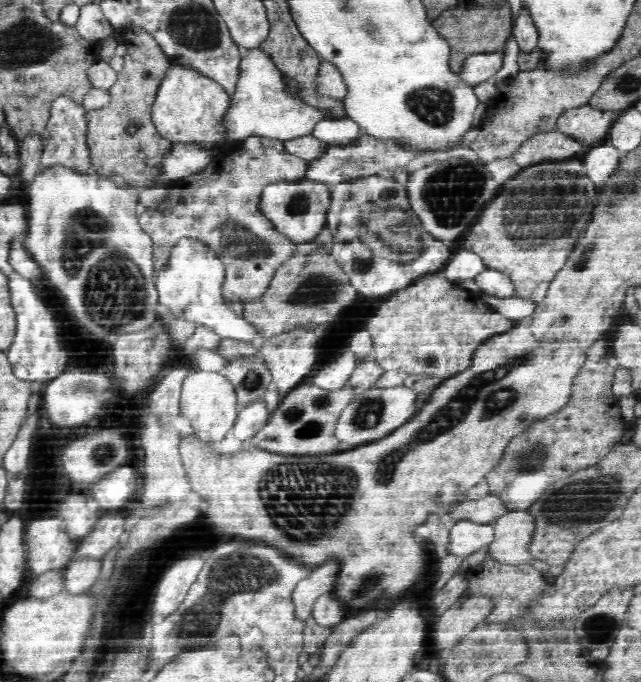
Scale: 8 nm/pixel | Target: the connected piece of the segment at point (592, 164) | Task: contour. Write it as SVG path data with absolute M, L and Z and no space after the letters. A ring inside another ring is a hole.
M602 140L600 143L596 143L598 146L590 148L586 147L586 150L581 155L582 164L586 166L588 170L588 176L600 184L604 182L612 170L616 168L616 162L620 158L620 149L616 148L609 140Z

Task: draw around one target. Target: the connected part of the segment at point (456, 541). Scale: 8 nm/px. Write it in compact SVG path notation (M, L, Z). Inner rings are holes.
M468 518L456 521L449 530L447 554L466 557L485 545L490 545L494 536L491 524L478 524Z

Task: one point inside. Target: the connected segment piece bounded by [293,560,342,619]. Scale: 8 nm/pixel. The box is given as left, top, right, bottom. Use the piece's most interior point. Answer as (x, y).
(323, 579)

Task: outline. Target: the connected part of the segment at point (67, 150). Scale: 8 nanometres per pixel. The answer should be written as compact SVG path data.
M63 94L56 96L52 100L46 128L41 132L43 140L42 165L63 164L70 168L77 168L82 172L88 172L91 164L90 159L88 159L88 147L86 146L87 130L87 113L82 102L76 102L71 96L64 96Z

